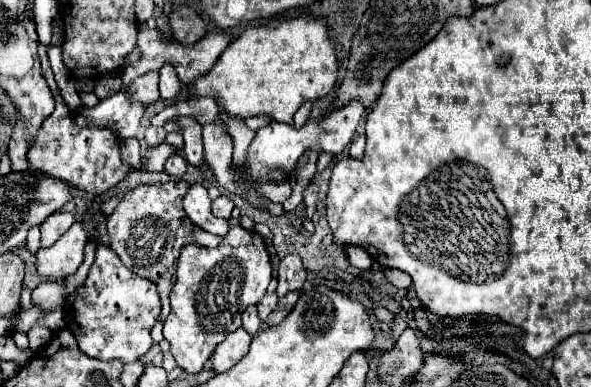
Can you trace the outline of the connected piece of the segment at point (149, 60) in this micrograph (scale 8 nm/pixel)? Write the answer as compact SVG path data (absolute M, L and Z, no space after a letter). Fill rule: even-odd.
M140 25L140 33L138 33L138 47L142 49L142 57L138 61L134 61L131 65L123 69L121 79L123 85L130 85L136 77L140 77L142 73L150 71L150 69L162 69L162 65L170 63L178 69L178 77L184 85L192 85L198 77L204 77L214 63L218 61L218 57L224 53L224 49L230 45L234 37L228 33L210 33L206 35L202 41L198 41L196 45L188 47L188 45L180 45L180 43L162 43L160 35L156 29L148 29L146 25Z

